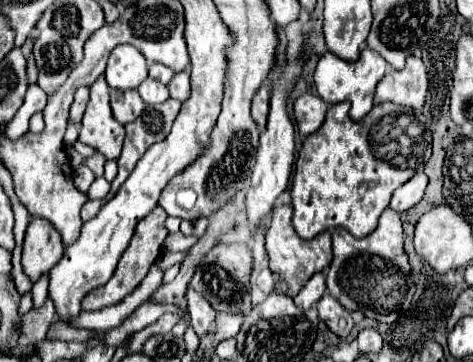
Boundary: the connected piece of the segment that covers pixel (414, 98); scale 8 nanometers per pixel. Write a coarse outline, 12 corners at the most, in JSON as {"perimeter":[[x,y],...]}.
{"perimeter":[[419,57],[387,73],[375,103],[391,101],[419,111],[429,79]]}

